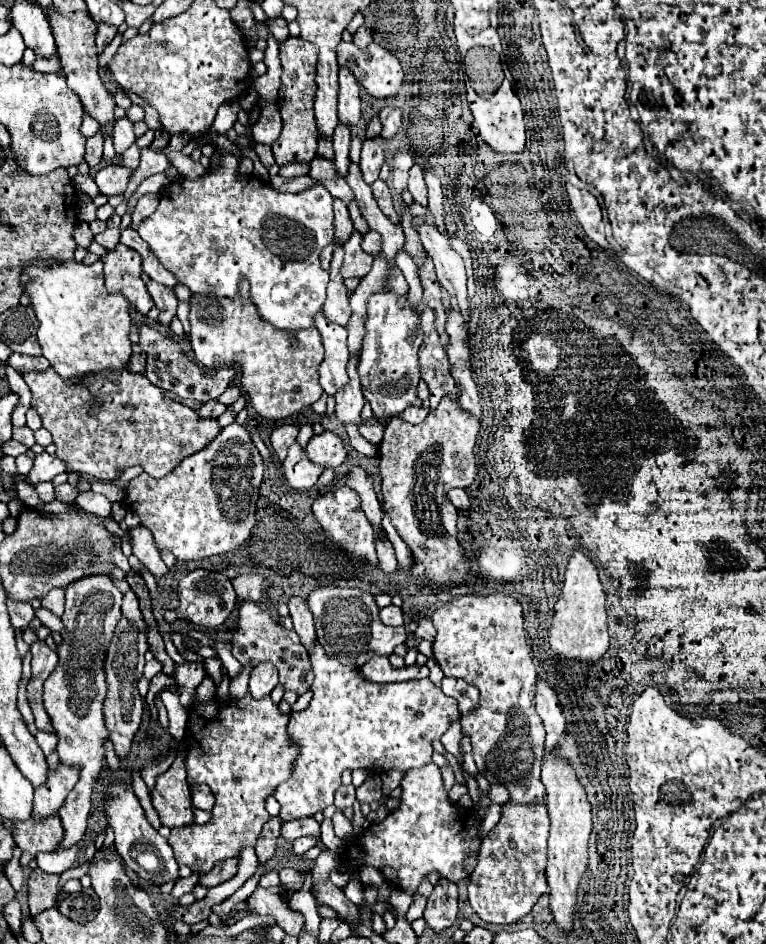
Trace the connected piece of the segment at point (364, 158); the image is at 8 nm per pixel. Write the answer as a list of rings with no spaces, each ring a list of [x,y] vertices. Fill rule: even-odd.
[[[365,140],[361,150],[361,172],[367,184],[373,184],[379,178],[379,170],[383,166],[383,148],[375,140]]]

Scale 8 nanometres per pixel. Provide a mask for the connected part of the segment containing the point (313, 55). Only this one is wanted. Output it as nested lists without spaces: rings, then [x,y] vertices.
[[[289,36],[279,46],[283,76],[281,76],[277,106],[281,106],[283,130],[281,130],[281,136],[277,138],[277,142],[273,144],[273,154],[275,154],[275,160],[279,166],[289,164],[289,162],[309,164],[317,156],[317,128],[315,128],[315,114],[313,114],[315,92],[317,92],[317,84],[315,84],[317,56],[319,56],[319,50],[315,48],[315,44],[311,44],[303,38]]]

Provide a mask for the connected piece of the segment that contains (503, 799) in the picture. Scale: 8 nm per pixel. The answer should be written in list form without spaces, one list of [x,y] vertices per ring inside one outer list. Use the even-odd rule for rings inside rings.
[[[491,784],[489,797],[493,803],[503,805],[509,801],[509,792],[501,784]]]

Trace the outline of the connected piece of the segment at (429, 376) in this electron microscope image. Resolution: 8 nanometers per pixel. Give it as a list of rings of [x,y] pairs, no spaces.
[[[419,300],[419,324],[423,330],[423,344],[419,346],[419,368],[421,380],[429,386],[429,410],[433,410],[439,400],[455,390],[455,380],[449,370],[449,360],[445,346],[439,342],[439,334],[433,326],[433,310]]]

